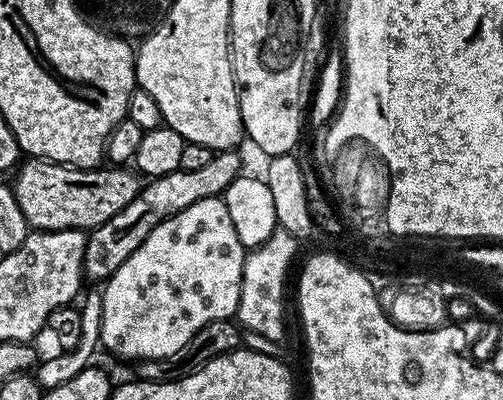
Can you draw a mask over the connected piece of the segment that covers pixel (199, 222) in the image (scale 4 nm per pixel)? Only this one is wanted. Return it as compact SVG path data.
M218 196L202 198L202 202L194 202L194 206L186 206L186 210L154 226L146 242L142 242L103 285L100 335L103 351L121 356L124 362L170 358L170 354L178 354L202 326L233 319L240 304L245 255L246 249L238 242L234 222L230 222L230 210L226 210L223 199Z

